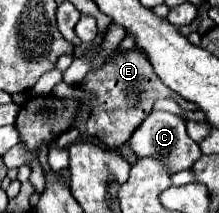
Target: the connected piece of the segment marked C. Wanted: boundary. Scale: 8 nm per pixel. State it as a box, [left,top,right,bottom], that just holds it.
[129,111,201,171]

